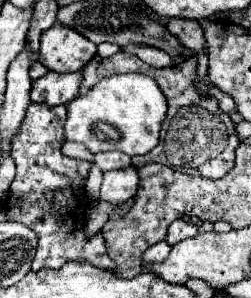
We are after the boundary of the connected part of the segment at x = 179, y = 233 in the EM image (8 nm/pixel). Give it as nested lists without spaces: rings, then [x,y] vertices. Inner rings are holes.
[[[176,220],[168,226],[168,236],[166,236],[166,242],[170,246],[174,246],[176,242],[184,240],[184,238],[190,238],[196,234],[196,224],[194,222],[184,222],[184,220]]]

